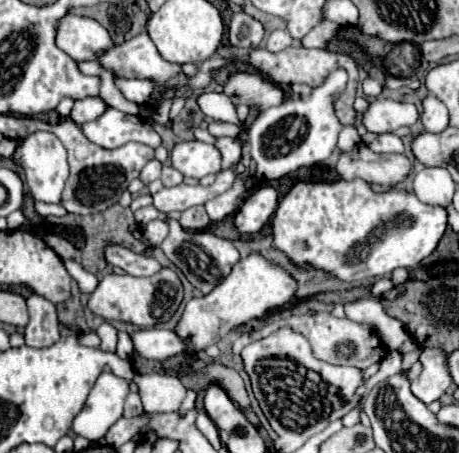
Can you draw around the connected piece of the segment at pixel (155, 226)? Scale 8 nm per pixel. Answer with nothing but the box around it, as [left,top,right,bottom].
[143,219,169,245]

